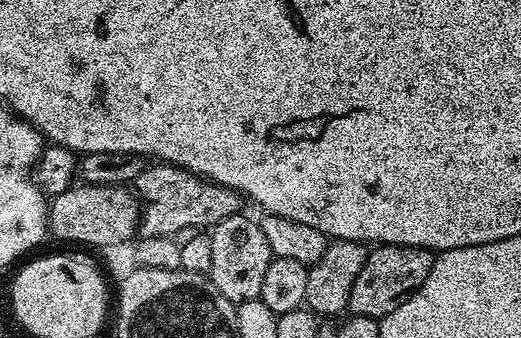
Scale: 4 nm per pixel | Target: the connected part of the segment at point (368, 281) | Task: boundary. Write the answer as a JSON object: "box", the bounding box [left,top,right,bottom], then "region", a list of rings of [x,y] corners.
{"box":[347,244,435,320],"region":[[[400,244],[372,247],[367,253],[365,266],[361,266],[361,274],[357,274],[357,282],[353,282],[353,290],[349,294],[349,302],[347,303],[347,312],[352,316],[382,320],[384,316],[397,310],[397,306],[401,306],[401,302],[415,292],[417,286],[421,286],[421,282],[425,282],[425,274],[429,274],[434,261],[435,256],[425,248],[402,248]]]}

